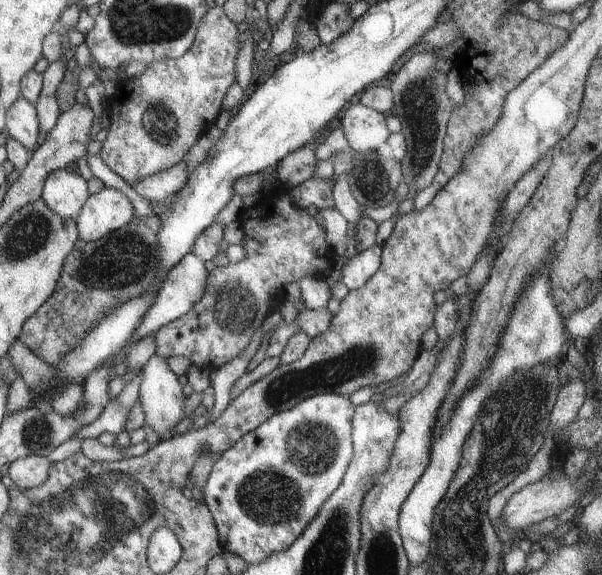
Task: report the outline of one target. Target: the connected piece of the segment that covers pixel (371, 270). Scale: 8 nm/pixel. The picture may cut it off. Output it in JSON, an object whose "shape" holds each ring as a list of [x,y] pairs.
{"shape":[[[374,245],[347,260],[342,270],[341,282],[349,290],[356,290],[364,286],[380,268],[381,253],[381,246]]]}

